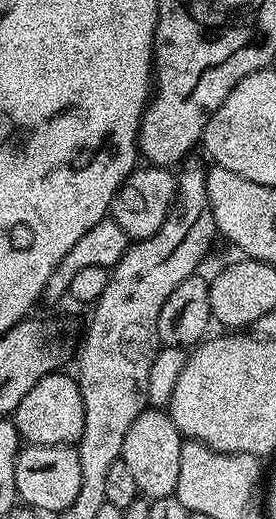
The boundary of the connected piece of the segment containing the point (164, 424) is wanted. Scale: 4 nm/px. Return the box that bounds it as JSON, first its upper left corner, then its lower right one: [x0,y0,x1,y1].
[121,407,183,501]

